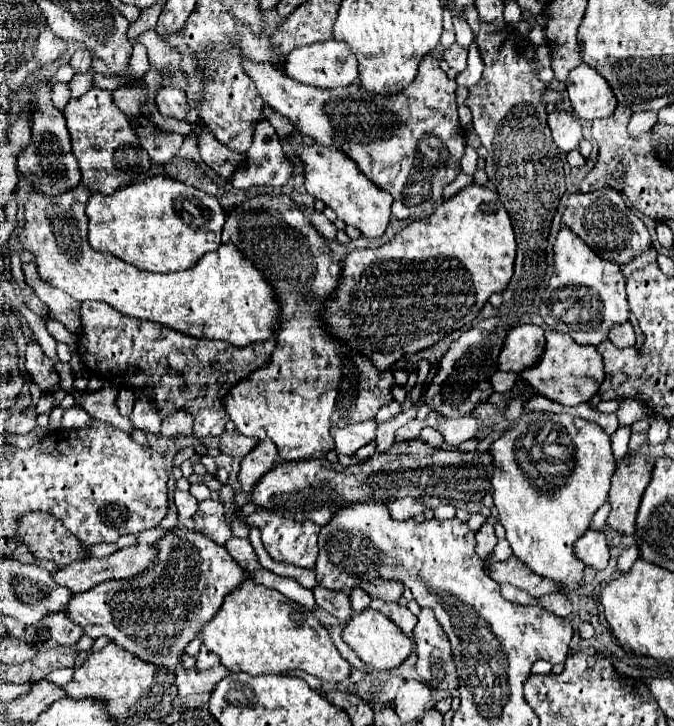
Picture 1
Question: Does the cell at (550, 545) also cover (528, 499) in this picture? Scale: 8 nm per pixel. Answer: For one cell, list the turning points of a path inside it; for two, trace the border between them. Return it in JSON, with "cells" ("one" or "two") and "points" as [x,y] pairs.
{"cells":"one","points":[[538,522]]}

